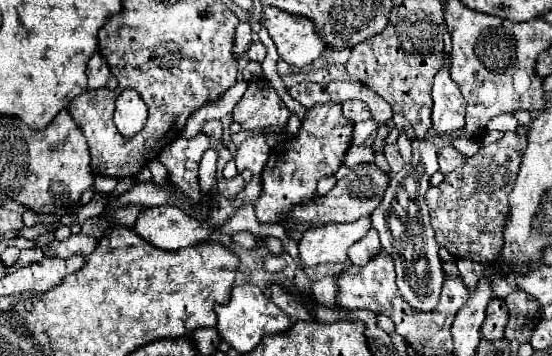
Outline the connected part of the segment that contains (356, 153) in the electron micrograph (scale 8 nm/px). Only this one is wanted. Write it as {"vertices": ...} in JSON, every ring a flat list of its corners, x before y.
{"vertices":[[351,146,349,154,345,154,343,166,357,168,359,164,365,164,365,162,373,162,373,150,371,148,363,148,363,146]]}

